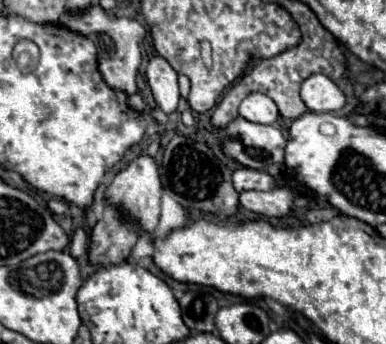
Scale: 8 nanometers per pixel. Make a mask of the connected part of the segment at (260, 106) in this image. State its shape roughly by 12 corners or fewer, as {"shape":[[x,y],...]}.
{"shape":[[250,93],[238,111],[252,123],[270,125],[280,117],[264,93]]}

